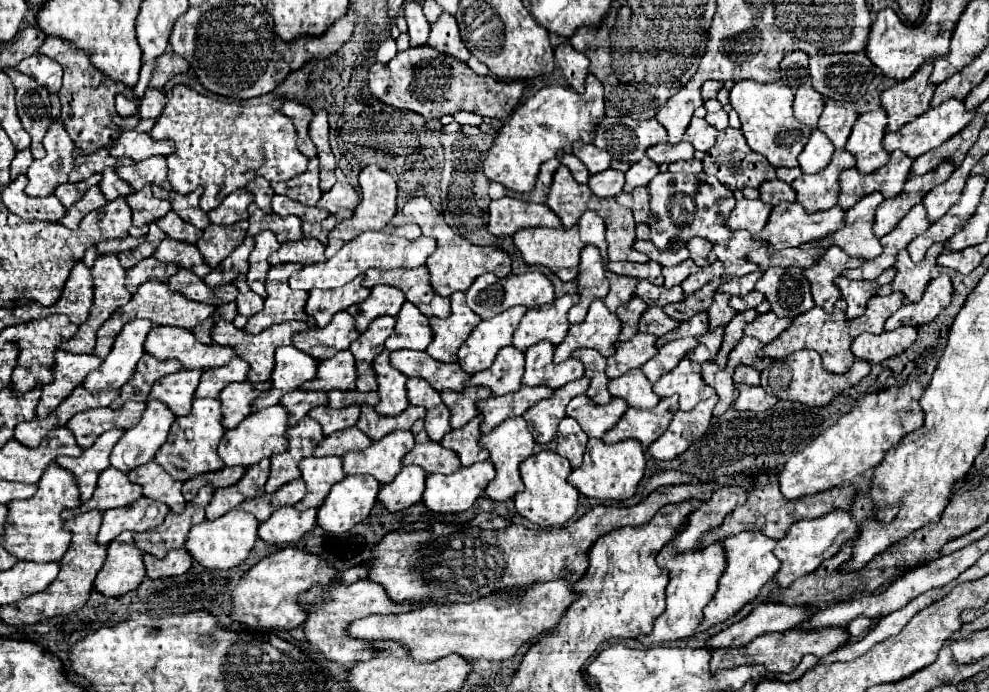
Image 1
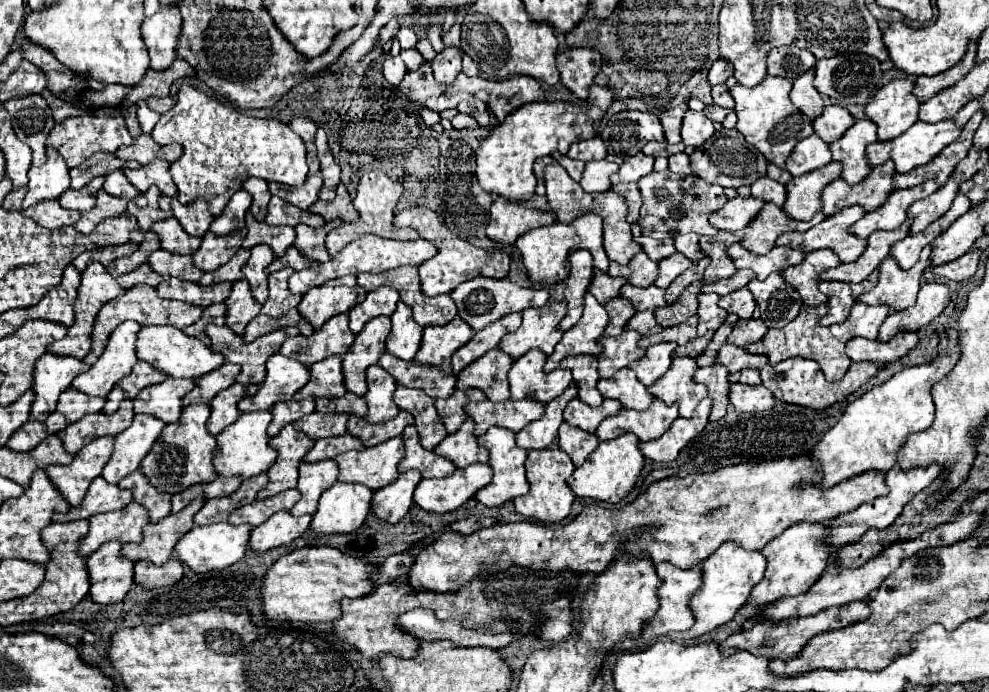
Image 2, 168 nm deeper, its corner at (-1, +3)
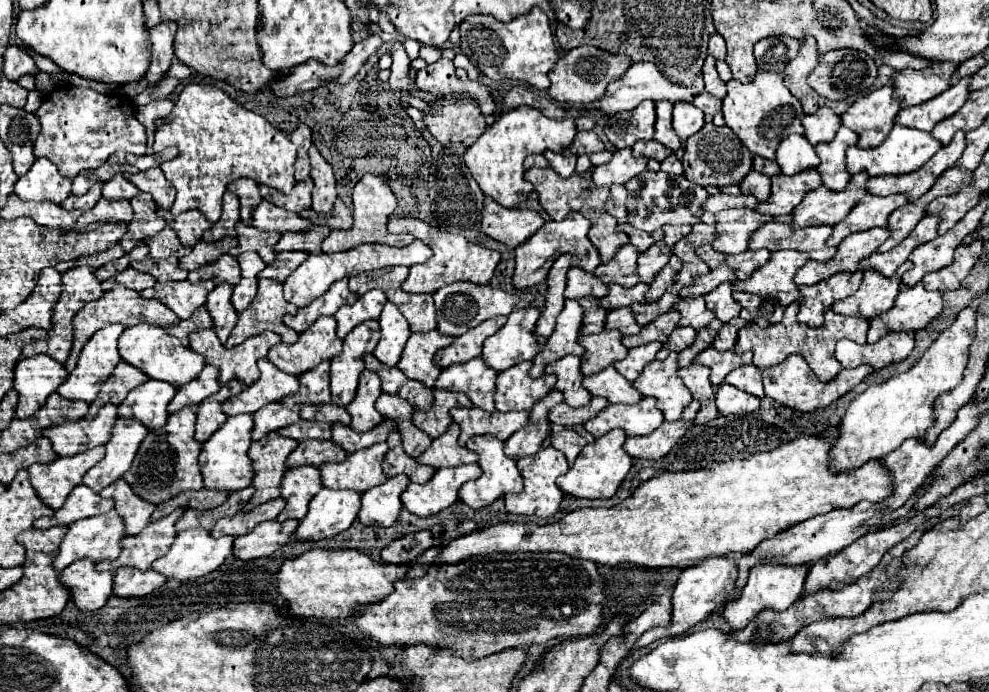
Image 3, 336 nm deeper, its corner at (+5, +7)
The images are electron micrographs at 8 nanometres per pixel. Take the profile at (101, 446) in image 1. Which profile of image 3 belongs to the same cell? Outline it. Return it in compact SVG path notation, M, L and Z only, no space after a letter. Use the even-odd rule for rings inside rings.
M95 446L75 456L57 458L51 464L33 464L29 466L31 484L41 496L41 500L53 510L61 508L65 498L75 486L83 482L83 476L91 466L95 466L105 456L105 446Z

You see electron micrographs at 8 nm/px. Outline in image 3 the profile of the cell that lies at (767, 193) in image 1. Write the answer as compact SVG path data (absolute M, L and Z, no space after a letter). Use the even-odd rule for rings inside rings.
M751 170L745 176L745 180L739 184L739 188L741 188L741 194L753 194L759 202L765 202L765 198L771 196L771 178Z

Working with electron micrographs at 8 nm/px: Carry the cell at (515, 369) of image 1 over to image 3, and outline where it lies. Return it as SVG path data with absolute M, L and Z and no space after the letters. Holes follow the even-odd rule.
M479 356L461 366L449 366L449 370L443 370L435 382L435 388L465 392L469 394L473 406L495 412L495 380L497 370L489 368Z

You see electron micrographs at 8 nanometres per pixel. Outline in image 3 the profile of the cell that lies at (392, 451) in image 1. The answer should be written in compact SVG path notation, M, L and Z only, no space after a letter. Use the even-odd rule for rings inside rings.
M381 442L377 446L369 446L357 454L349 454L345 462L325 462L325 466L319 466L323 486L327 488L347 488L365 492L377 484L383 484L387 476L383 474L381 462L387 454L389 446L387 442Z

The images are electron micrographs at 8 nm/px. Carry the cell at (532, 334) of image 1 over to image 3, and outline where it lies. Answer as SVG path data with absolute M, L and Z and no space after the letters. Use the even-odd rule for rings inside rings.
M533 306L509 314L507 324L485 340L483 360L497 372L507 370L523 360L533 360L547 342L547 338L533 334L539 316L541 308Z

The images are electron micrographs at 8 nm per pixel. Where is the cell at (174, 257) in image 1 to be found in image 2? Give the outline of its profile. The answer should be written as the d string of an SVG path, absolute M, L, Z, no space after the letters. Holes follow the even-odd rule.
M157 250L149 256L147 264L151 266L151 270L155 270L157 274L167 274L167 276L175 276L181 280L189 280L189 282L199 282L199 278L203 276L203 272L199 272L189 256L179 256L179 254L167 254L167 250Z

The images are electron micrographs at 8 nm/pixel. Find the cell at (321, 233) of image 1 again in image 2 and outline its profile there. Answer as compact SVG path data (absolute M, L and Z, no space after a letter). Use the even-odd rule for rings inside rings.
M335 220L335 222L329 222L321 228L311 228L311 226L295 226L295 242L293 246L305 254L309 260L317 260L317 262L327 262L331 256L327 254L327 248L325 248L325 236L337 228L341 222Z

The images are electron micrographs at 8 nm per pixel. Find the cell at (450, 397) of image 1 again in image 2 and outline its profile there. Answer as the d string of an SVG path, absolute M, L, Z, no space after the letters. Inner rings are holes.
M453 394L447 400L435 400L433 402L433 406L435 406L435 410L437 410L439 418L441 418L441 422L447 428L447 434L457 432L459 426L465 422L465 418L467 418L467 414L463 410L465 404L467 404L467 398L463 394L461 394L461 398L459 398L459 394Z

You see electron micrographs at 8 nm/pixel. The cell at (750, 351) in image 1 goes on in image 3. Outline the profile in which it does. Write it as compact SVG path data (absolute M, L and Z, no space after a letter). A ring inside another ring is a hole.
M711 346L707 350L703 350L697 358L699 364L705 364L711 368L711 382L713 384L721 384L723 378L737 366L743 364L743 356L735 354L735 352L719 352L713 350Z

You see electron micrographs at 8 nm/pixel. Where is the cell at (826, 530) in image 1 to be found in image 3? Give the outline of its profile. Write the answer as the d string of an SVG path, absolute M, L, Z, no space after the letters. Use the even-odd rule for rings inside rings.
M761 562L761 564L753 566L741 596L725 606L725 612L723 612L725 620L731 624L733 630L737 630L737 628L745 628L747 622L751 622L765 608L773 608L775 612L789 608L797 598L801 598L807 572L809 572L807 564L781 566L781 564L773 564L773 562Z

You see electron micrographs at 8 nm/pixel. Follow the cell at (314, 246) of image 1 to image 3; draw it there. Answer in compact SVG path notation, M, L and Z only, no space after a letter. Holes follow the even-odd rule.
M277 252L275 260L265 266L265 270L259 272L259 278L273 278L279 282L285 282L291 272L307 258L305 252Z

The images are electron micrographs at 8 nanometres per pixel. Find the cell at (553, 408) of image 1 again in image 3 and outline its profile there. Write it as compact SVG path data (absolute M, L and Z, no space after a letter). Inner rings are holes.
M551 390L545 398L541 398L541 402L537 402L531 408L531 416L529 416L529 422L525 424L525 428L517 430L505 442L505 454L511 458L535 454L541 448L541 442L545 440L545 436L549 434L549 428L551 428L547 414L559 402L563 402L563 394L559 390Z

